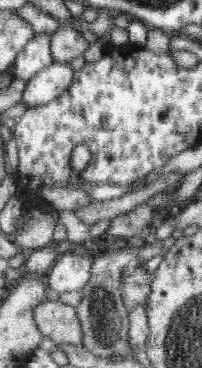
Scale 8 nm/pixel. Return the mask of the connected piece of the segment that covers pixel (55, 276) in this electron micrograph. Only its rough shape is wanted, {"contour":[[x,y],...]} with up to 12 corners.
{"contour":[[68,251],[44,279],[60,294],[81,292],[93,258]]}

